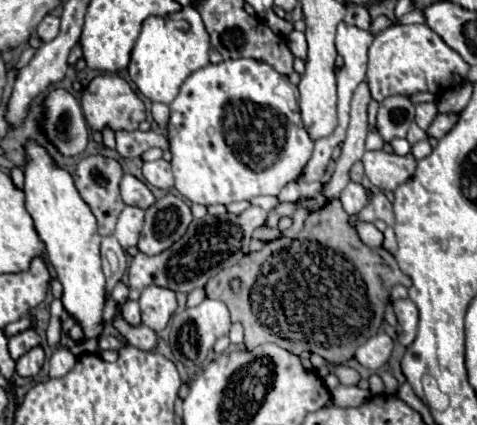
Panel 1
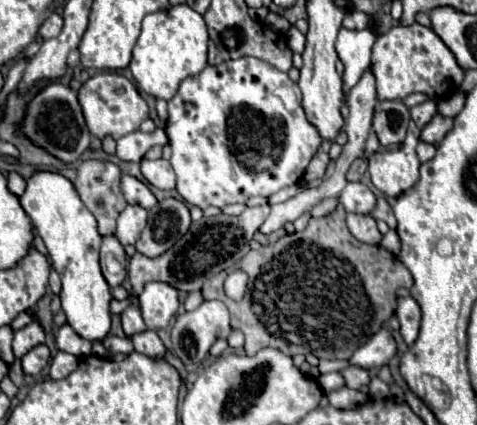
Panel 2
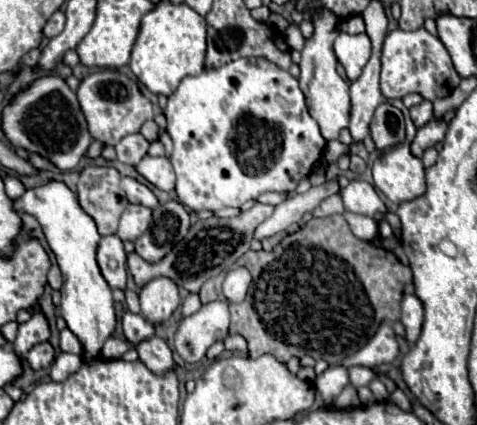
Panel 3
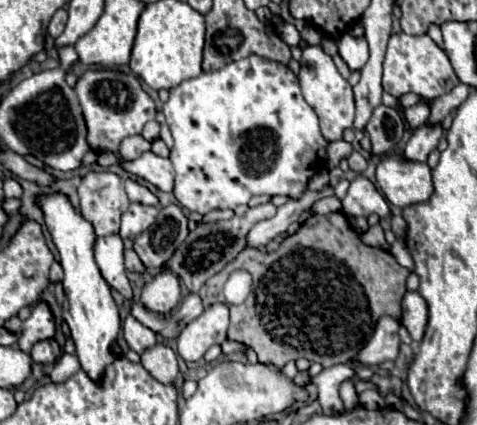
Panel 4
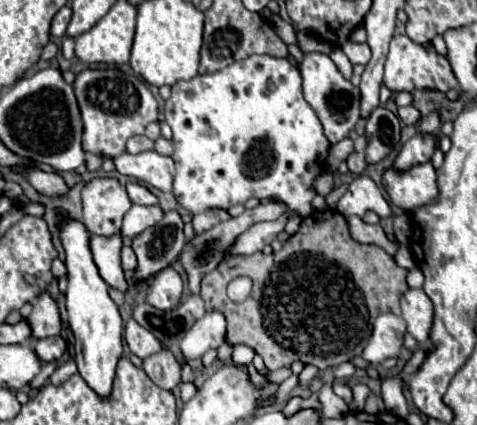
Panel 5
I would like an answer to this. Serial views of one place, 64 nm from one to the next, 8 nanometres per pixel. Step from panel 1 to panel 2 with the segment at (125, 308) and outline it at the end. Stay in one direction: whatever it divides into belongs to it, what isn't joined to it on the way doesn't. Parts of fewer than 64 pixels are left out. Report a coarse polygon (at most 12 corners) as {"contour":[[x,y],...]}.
{"contour":[[128,306],[122,312],[126,336],[144,332],[146,324],[138,306]]}

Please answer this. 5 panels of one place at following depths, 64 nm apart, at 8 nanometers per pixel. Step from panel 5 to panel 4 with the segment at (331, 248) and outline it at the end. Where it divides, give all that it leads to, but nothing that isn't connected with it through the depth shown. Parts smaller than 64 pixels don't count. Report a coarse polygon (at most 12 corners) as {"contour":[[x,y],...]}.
{"contour":[[340,212],[200,288],[254,288],[228,338],[278,368],[350,362],[400,318],[410,270]]}

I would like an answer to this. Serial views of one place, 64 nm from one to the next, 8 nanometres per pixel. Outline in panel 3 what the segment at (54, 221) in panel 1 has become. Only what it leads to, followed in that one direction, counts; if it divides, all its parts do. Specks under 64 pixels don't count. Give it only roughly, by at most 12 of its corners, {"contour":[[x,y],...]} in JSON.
{"contour":[[58,180],[13,202],[40,222],[64,278],[60,310],[100,356],[116,328],[102,236]]}

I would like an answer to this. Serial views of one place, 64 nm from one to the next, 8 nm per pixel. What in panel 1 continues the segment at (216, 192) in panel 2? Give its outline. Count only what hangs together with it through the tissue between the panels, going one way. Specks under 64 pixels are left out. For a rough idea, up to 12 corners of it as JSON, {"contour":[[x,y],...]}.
{"contour":[[272,66],[200,68],[170,104],[176,190],[278,196],[314,142]]}

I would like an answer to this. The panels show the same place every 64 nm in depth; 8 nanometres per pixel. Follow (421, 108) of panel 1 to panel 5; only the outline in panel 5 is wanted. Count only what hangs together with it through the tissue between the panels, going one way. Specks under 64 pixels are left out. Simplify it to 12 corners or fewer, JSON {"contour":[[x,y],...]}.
{"contour":[[414,106],[398,108],[404,124],[416,124],[422,114]]}

